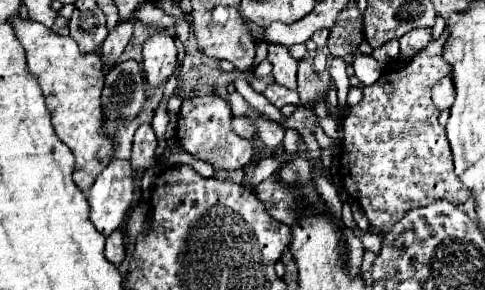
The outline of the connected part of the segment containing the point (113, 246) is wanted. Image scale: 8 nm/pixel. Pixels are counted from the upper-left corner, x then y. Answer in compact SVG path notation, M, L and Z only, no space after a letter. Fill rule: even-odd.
M114 230L110 236L106 236L106 250L104 250L106 258L120 266L120 262L126 258L126 242L124 242L124 234L122 230Z

